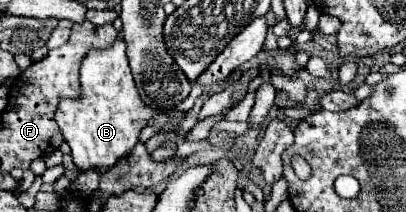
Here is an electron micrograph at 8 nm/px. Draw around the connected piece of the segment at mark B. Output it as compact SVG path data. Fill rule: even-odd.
M118 38L112 48L90 50L80 68L82 98L62 100L56 110L56 122L64 140L72 148L72 158L78 170L98 170L104 174L120 160L126 160L136 146L142 128L148 120L164 114L146 106L136 90L126 58L126 44Z

